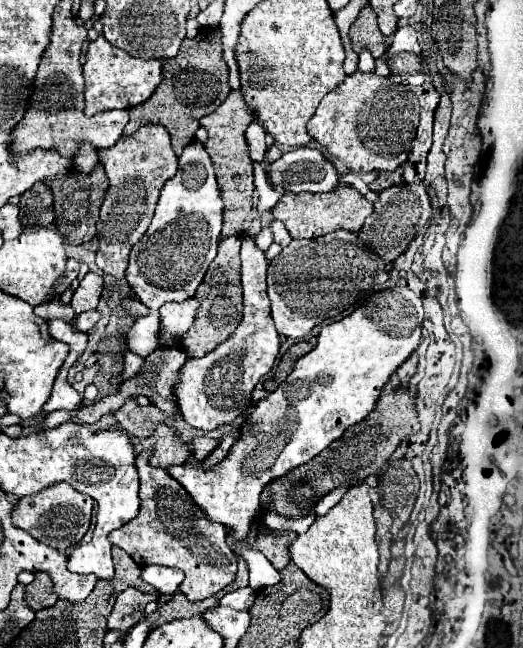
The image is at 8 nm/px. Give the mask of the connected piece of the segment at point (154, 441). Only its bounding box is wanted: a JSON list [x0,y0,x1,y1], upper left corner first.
[134,423,190,469]

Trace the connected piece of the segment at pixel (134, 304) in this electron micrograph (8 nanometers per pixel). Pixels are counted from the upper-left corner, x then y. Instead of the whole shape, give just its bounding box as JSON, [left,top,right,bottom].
[122,297,150,319]

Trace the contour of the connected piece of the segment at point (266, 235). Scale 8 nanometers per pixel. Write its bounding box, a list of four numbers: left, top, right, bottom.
[256,227,274,251]

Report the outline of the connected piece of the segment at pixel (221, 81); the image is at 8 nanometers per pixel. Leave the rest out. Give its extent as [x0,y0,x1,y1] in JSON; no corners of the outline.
[124,27,230,155]

